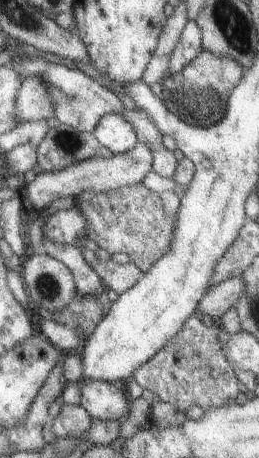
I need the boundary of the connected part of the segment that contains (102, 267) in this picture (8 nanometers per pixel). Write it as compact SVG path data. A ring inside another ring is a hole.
M96 259L96 263L90 263L89 266L100 277L105 288L116 292L119 296L143 277L142 271L130 263L118 265L112 260Z

